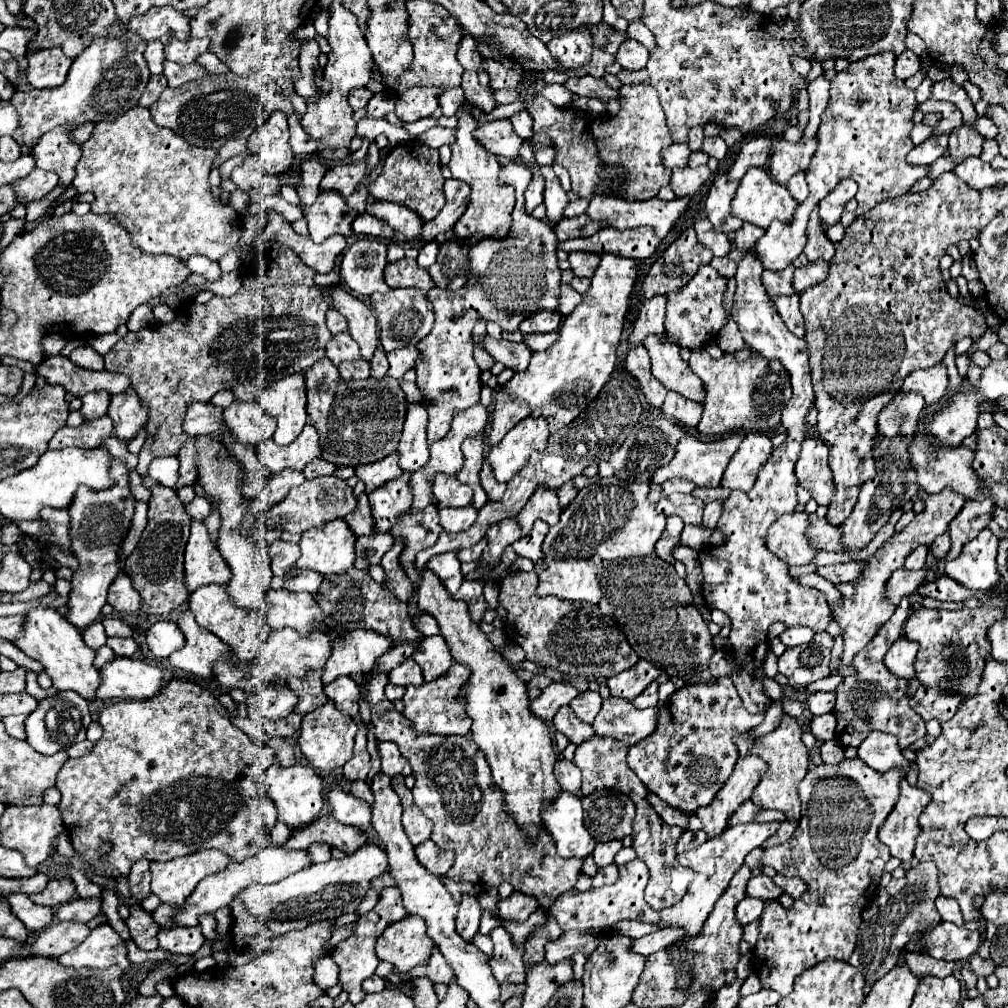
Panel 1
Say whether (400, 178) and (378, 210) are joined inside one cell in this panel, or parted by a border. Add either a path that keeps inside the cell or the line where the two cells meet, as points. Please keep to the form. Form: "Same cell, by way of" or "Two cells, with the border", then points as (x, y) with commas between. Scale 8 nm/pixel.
Two cells, with the border (377, 200), (403, 205), (421, 216), (424, 222)

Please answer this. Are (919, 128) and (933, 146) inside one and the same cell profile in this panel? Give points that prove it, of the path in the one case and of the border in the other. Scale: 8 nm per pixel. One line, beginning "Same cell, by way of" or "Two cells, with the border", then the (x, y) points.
Two cells, with the border (913, 146), (921, 145), (922, 143), (924, 143), (924, 141), (926, 141), (926, 139), (928, 139), (928, 137), (931, 137), (935, 133)

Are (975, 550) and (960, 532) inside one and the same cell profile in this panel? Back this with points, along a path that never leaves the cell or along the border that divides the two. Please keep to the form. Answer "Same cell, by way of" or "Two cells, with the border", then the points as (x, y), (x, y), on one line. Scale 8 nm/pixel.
Two cells, with the border (945, 574), (946, 563), (952, 559), (957, 559), (962, 547), (968, 541), (974, 539), (975, 536), (978, 536), (980, 531), (987, 528)

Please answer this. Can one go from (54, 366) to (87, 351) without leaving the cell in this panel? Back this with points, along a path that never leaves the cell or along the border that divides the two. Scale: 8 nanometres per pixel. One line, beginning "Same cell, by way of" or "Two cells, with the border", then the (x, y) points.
Two cells, with the border (69, 358), (70, 361), (78, 365), (78, 367), (83, 367), (84, 369), (97, 372), (104, 370)

